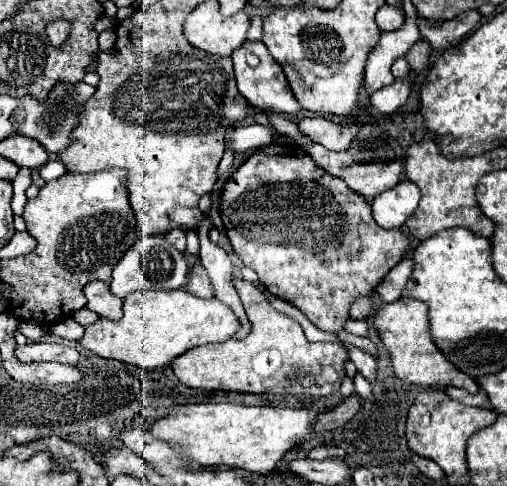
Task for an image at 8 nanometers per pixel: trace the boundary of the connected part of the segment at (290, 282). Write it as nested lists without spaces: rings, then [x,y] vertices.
[[[287,144],[261,146],[229,178],[221,194],[221,216],[233,250],[245,266],[257,272],[265,288],[297,306],[319,330],[337,334],[351,318],[349,308],[361,296],[371,296],[385,274],[411,250],[401,228],[385,230],[377,226],[371,204],[351,190],[341,178],[321,170],[307,152],[287,152]]]

